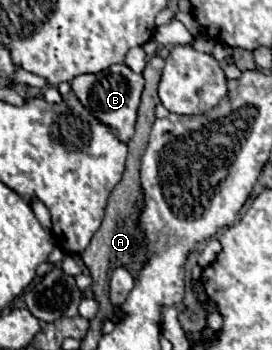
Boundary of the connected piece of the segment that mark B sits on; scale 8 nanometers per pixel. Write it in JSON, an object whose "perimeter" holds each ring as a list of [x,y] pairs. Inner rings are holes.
{"perimeter":[[[114,64],[110,68],[106,68],[100,74],[82,74],[76,76],[70,82],[74,94],[78,96],[78,100],[104,124],[112,126],[120,140],[128,142],[134,134],[134,124],[136,124],[136,110],[140,104],[140,94],[144,90],[144,78],[142,74],[132,72],[126,64]]]}

